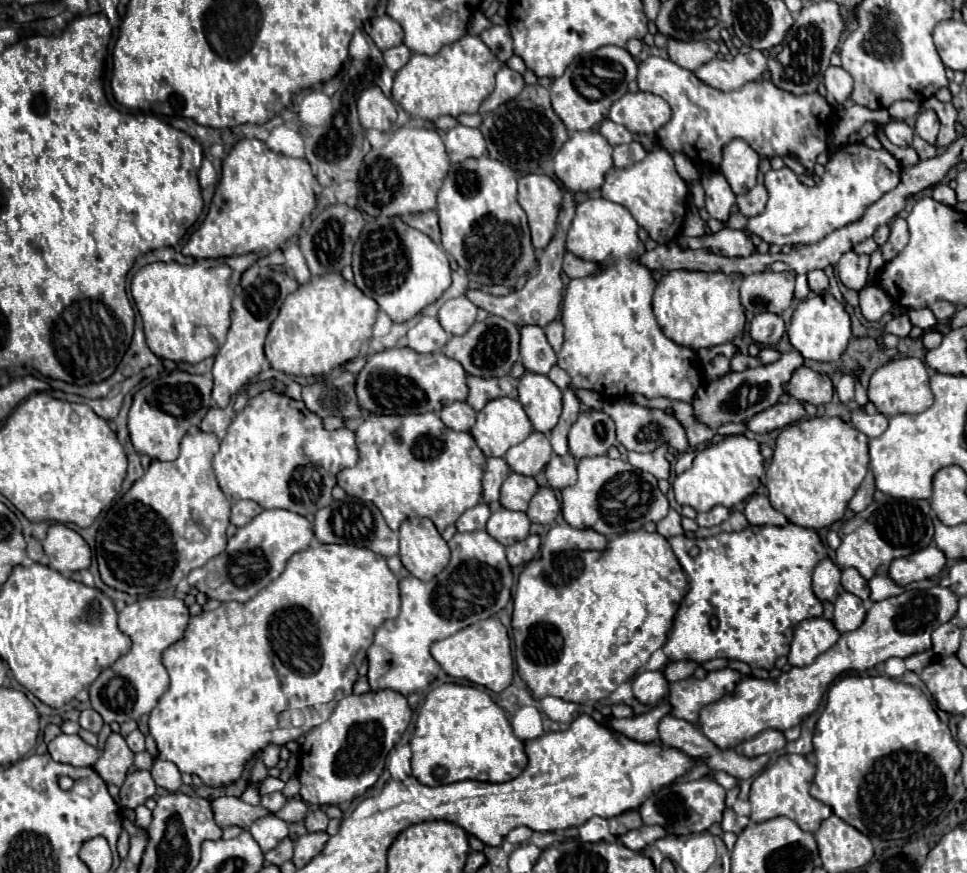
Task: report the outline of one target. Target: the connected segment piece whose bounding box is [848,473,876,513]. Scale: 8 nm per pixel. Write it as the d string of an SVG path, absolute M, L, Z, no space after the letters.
M868 473L866 479L862 481L862 485L858 487L856 495L850 499L850 505L848 505L848 507L850 507L854 513L864 511L864 509L872 503L872 499L874 499L874 491L876 491L876 487L874 487L874 475Z

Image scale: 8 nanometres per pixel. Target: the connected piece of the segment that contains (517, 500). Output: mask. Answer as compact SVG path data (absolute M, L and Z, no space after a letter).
M510 473L502 483L500 505L504 505L510 511L528 511L528 503L536 489L538 489L538 483L534 481L534 477Z

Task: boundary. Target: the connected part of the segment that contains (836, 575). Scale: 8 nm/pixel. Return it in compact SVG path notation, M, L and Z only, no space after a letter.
M828 557L822 559L814 569L814 593L820 601L834 601L844 589L840 583L840 567Z

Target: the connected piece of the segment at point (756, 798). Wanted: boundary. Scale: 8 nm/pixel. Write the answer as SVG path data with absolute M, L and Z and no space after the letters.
M802 755L778 757L778 761L774 765L766 767L752 783L750 821L768 821L768 819L784 815L784 817L796 821L798 827L802 827L802 831L814 833L820 827L820 823L832 815L832 809L828 805L824 805L822 801L818 801L810 795L810 785L814 781L814 775L816 775L816 767L812 763L808 763L806 757L802 757Z

